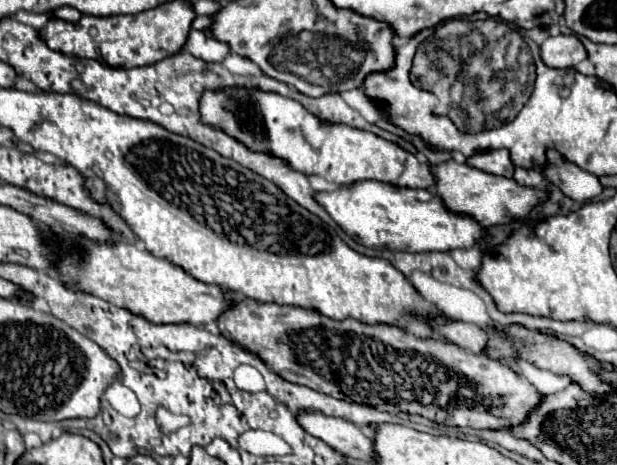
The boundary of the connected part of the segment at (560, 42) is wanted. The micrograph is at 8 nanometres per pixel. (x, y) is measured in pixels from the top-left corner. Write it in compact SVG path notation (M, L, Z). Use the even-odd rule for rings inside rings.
M575 34L549 36L541 44L541 58L551 68L573 68L587 58L587 52Z

